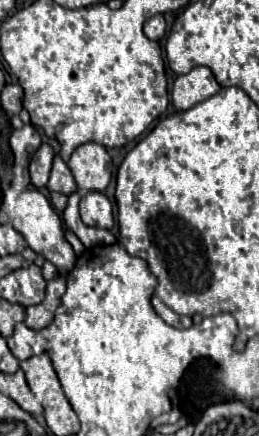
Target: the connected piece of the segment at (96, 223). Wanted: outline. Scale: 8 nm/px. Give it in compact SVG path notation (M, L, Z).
M86 192L80 200L80 216L86 226L94 228L106 228L110 230L114 226L112 216L112 204L102 192Z

